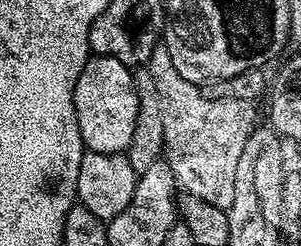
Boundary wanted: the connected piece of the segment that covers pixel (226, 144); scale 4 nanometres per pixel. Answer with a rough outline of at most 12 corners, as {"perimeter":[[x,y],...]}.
{"perimeter":[[153,50],[163,157],[183,193],[231,208],[257,125]]}

